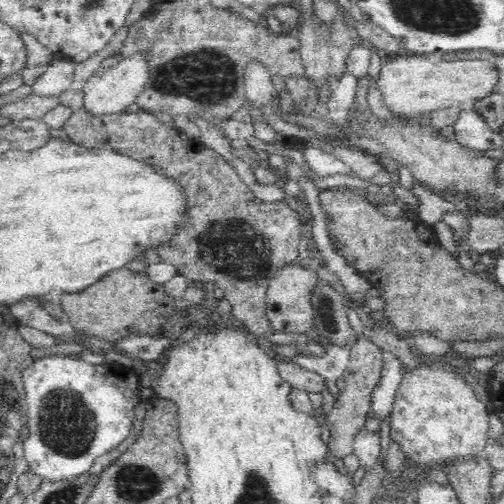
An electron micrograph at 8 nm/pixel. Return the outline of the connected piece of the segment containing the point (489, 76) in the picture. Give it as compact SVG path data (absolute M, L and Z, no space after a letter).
M392 56L387 64L381 66L378 78L378 88L382 91L384 104L392 113L397 116L412 117L412 114L418 112L430 113L438 108L446 108L450 106L467 106L473 101L490 96L496 91L499 83L500 72L498 72L497 64L490 58L472 60L444 60L438 56Z

